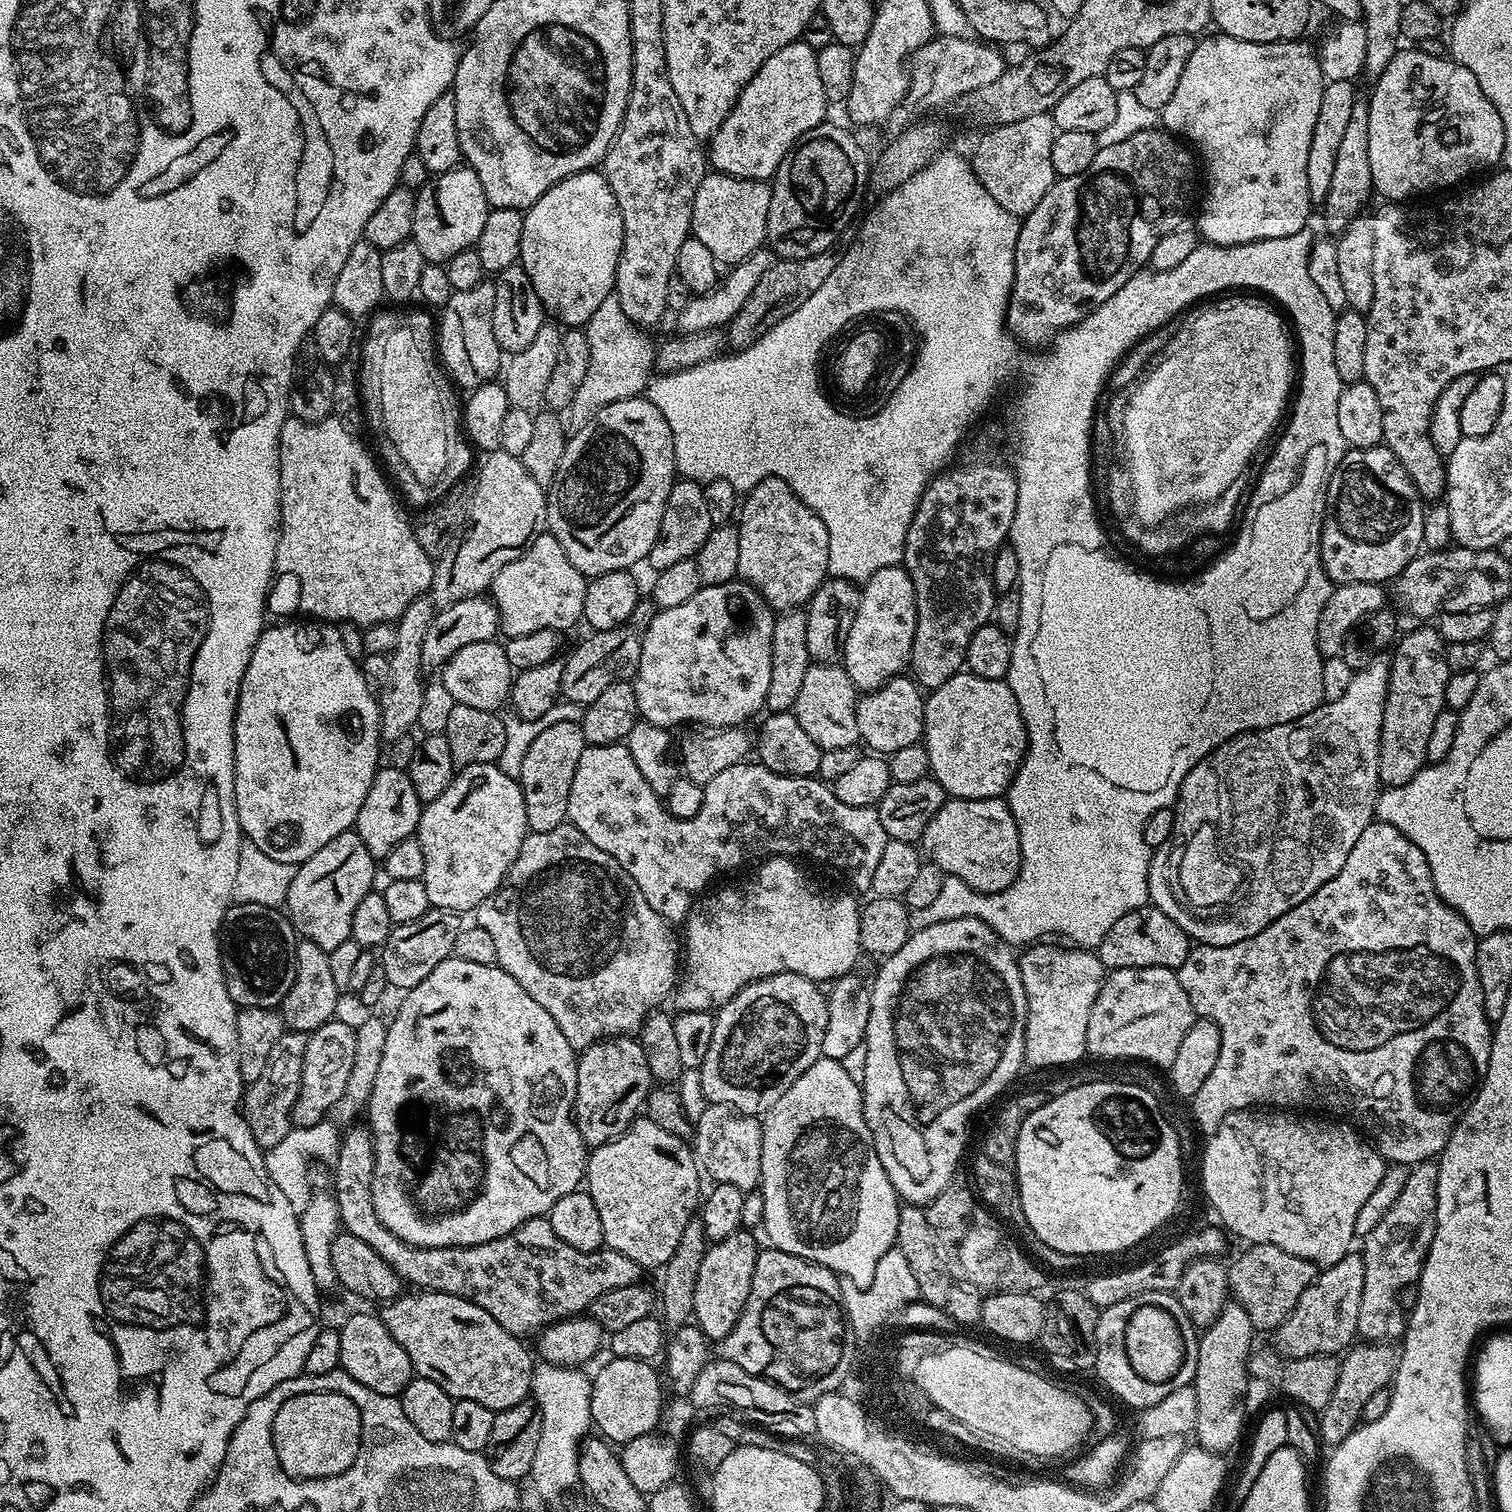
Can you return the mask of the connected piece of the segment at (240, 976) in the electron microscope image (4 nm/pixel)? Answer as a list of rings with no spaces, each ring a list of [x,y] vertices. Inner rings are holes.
[[[233,903],[226,910],[224,921],[220,923],[220,957],[226,990],[230,998],[241,1008],[274,1008],[279,1009],[281,1002],[294,986],[296,973],[296,945],[298,933],[292,926],[292,921],[280,908],[267,908],[253,904]]]

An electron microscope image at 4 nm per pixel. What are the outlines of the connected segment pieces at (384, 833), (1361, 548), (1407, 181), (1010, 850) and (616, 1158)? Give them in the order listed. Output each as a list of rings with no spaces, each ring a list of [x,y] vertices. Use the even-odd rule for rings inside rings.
[[[384,766],[379,769],[370,786],[370,794],[366,794],[366,802],[362,802],[362,810],[358,810],[354,830],[366,842],[366,850],[378,862],[383,862],[386,854],[398,846],[406,837],[413,835],[420,825],[422,801],[414,791],[414,782],[410,782],[407,771],[403,768]]]
[[[1377,446],[1374,448],[1353,448],[1345,451],[1340,465],[1334,470],[1334,474],[1328,483],[1328,497],[1324,503],[1324,521],[1320,531],[1320,561],[1326,570],[1326,574],[1332,580],[1333,585],[1349,584],[1350,582],[1374,582],[1375,584],[1384,584],[1385,582],[1395,581],[1402,569],[1411,562],[1416,556],[1419,556],[1424,543],[1424,514],[1426,511],[1425,501],[1420,499],[1420,491],[1414,486],[1410,474],[1394,458],[1394,454],[1386,446]]]
[[[1408,46],[1405,52],[1404,49],[1397,51],[1396,56],[1390,58],[1390,66],[1375,77],[1373,84],[1376,85],[1370,88],[1369,95],[1370,174],[1375,195],[1384,196],[1380,198],[1385,201],[1408,202],[1411,196],[1420,196],[1423,192],[1455,189],[1475,177],[1479,168],[1491,169],[1503,161],[1502,118],[1494,102],[1482,94],[1478,78],[1474,78],[1474,74],[1457,60],[1426,54],[1419,47]]]
[[[945,799],[922,837],[927,859],[947,875],[962,878],[975,892],[1005,892],[1020,872],[1020,835],[1003,799]]]
[[[647,1118],[637,1119],[609,1144],[591,1149],[586,1169],[586,1190],[590,1198],[594,1198],[594,1206],[598,1206],[605,1245],[618,1254],[626,1254],[626,1258],[634,1258],[641,1269],[663,1269],[682,1238],[682,1230],[686,1230],[702,1203],[700,1180],[702,1173],[691,1147],[681,1137],[670,1134],[670,1130],[662,1130],[662,1126]]]

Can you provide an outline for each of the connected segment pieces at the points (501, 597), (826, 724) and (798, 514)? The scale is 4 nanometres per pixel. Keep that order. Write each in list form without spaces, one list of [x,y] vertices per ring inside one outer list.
[[[545,530],[540,536],[535,536],[524,553],[514,562],[506,562],[502,570],[494,578],[490,589],[490,598],[500,611],[500,632],[505,637],[518,634],[534,634],[534,630],[553,628],[555,632],[563,633],[564,628],[572,628],[584,619],[586,606],[586,590],[588,580],[566,558],[566,550]]]
[[[813,663],[809,665],[805,677],[802,678],[802,687],[798,690],[798,698],[795,699],[792,713],[798,718],[802,730],[821,750],[838,750],[838,746],[861,743],[856,717],[857,699],[858,690],[852,685],[846,670],[839,663]]]
[[[766,478],[743,497],[738,508],[737,577],[757,588],[777,613],[800,610],[828,576],[830,538],[822,518],[790,490],[782,478]]]

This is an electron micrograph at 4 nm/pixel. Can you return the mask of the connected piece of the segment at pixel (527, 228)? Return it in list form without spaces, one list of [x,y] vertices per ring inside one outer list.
[[[600,170],[579,172],[558,182],[524,212],[522,250],[518,263],[524,267],[526,274],[530,274],[530,282],[544,311],[553,321],[564,326],[587,325],[594,310],[598,310],[598,306],[602,306],[602,302],[606,302],[606,298],[613,295],[623,237],[618,198],[614,198],[614,190],[610,190],[608,180]]]

